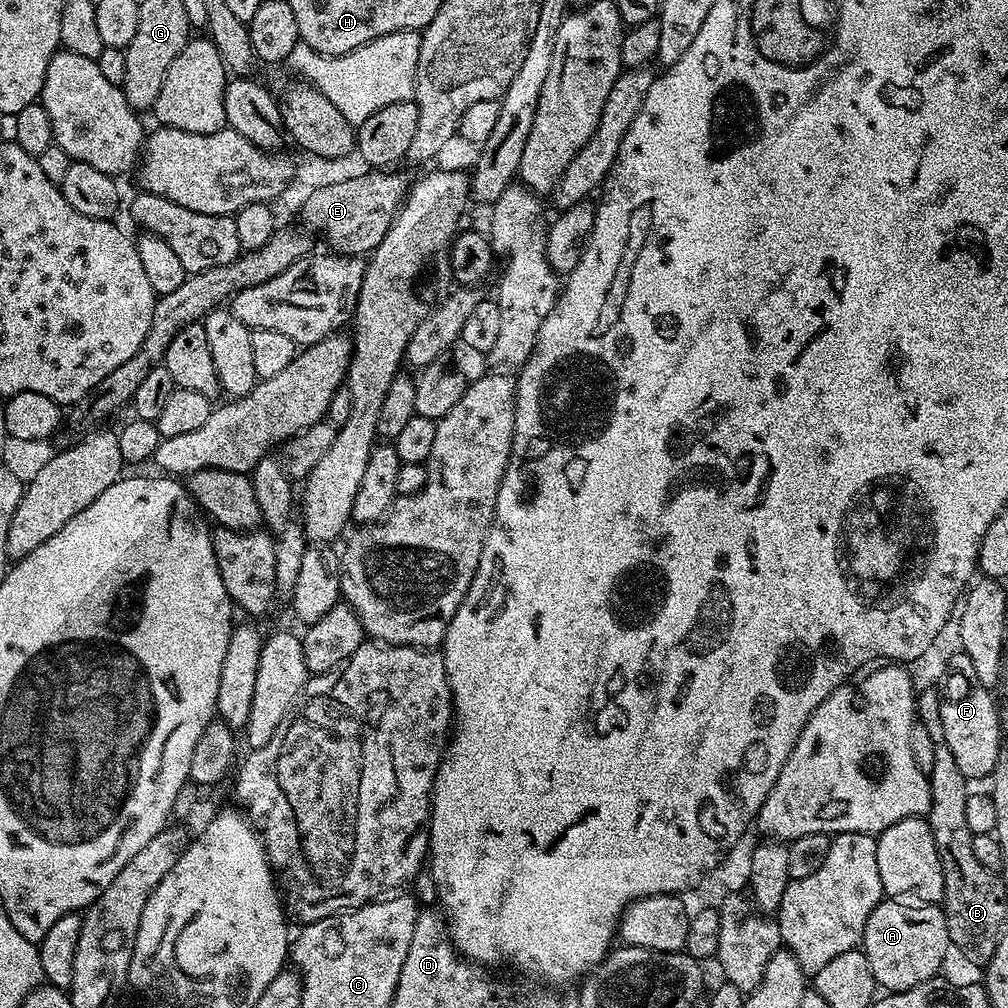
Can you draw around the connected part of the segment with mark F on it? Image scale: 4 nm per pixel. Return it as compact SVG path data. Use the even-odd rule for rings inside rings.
M961 650L950 658L950 666L946 666L946 674L938 685L940 694L940 709L942 710L942 730L946 730L946 738L943 744L954 754L954 763L958 770L962 770L964 779L975 782L983 778L991 777L998 758L1002 755L1000 748L1000 716L996 713L996 704L992 701L993 693L982 682L978 682L978 674L974 671L974 665L970 658Z

